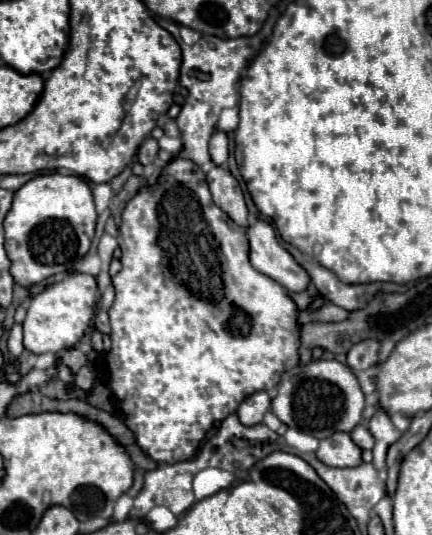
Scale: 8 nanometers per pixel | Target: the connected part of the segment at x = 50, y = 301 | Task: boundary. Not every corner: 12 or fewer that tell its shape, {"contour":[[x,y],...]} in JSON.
{"contour":[[71,274],[37,294],[23,322],[33,354],[73,348],[97,282]]}

